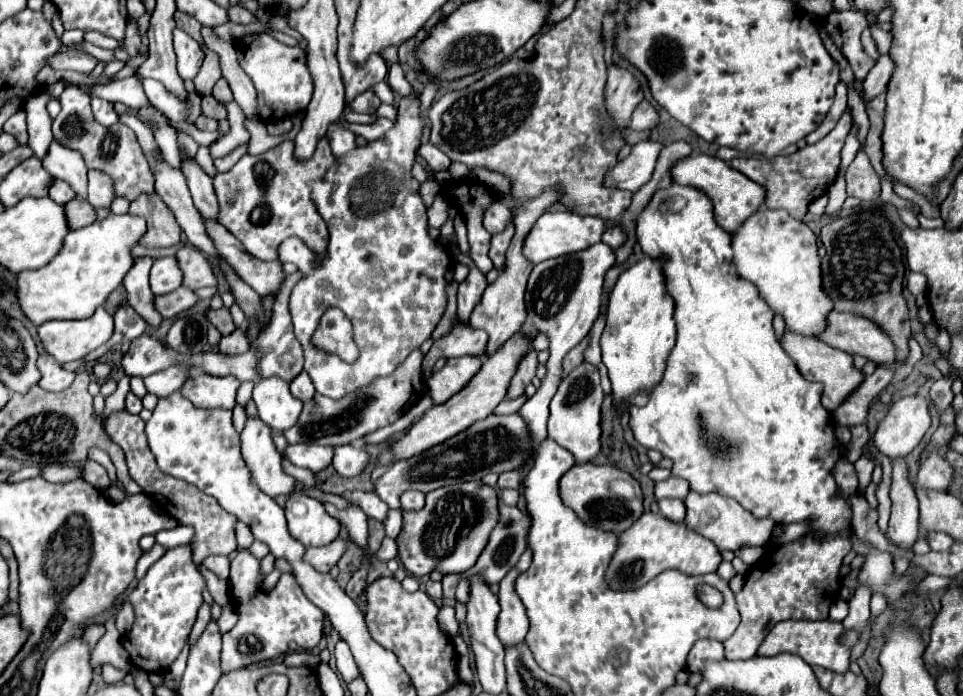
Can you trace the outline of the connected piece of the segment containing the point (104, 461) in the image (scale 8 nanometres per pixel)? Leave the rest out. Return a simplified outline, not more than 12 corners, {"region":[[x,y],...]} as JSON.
{"region":[[90,449],[88,459],[108,471],[111,486],[116,486],[116,468],[100,449]]}

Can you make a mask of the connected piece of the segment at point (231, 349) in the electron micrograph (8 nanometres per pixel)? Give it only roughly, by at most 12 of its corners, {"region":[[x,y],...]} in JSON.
{"region":[[244,329],[222,335],[220,353],[244,353],[248,337]]}

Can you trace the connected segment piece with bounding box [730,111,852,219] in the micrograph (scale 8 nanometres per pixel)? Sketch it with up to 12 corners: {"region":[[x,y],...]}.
{"region":[[852,119],[794,155],[730,165],[802,219],[836,179]]}

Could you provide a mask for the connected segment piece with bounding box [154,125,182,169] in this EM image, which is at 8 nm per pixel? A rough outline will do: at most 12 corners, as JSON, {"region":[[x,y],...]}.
{"region":[[168,125],[156,129],[154,137],[170,167],[180,169],[176,131]]}

